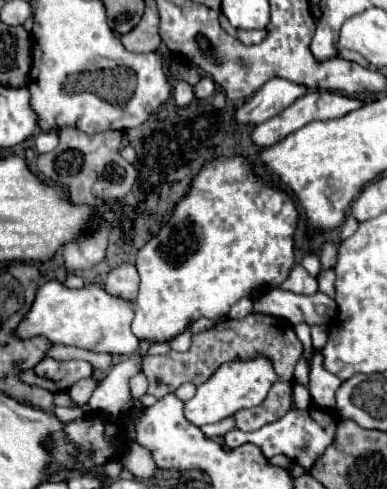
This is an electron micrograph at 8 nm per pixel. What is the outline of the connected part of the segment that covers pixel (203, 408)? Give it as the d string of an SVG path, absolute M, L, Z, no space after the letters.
M266 357L224 363L206 383L198 387L196 395L184 403L184 417L196 427L202 427L206 423L218 423L240 409L260 405L274 381L276 381L276 373Z

